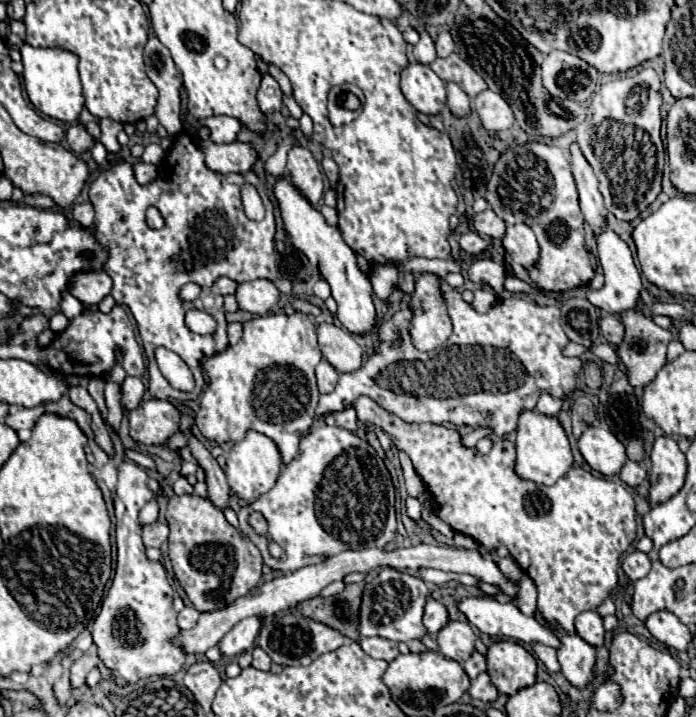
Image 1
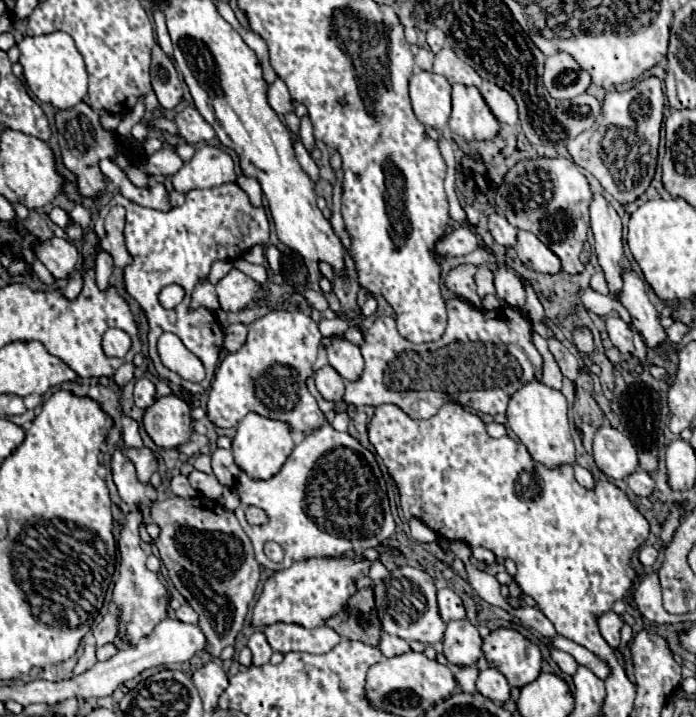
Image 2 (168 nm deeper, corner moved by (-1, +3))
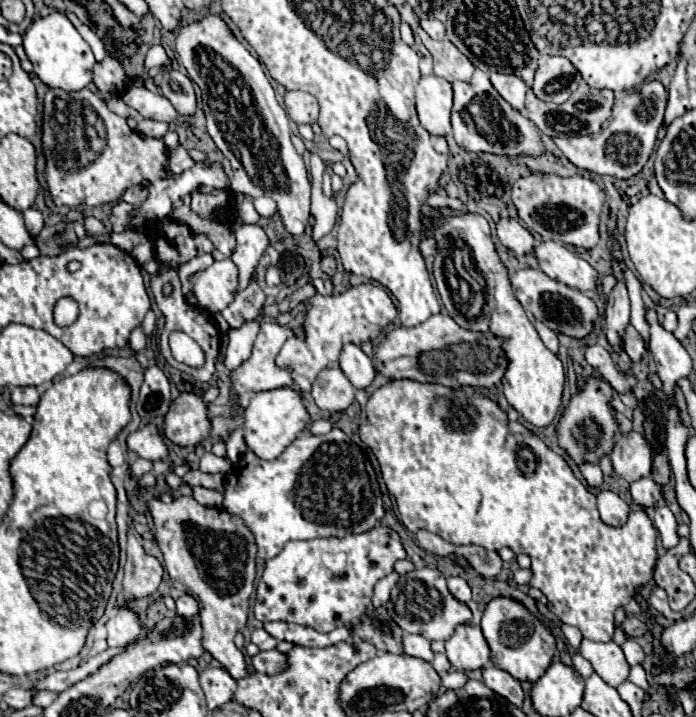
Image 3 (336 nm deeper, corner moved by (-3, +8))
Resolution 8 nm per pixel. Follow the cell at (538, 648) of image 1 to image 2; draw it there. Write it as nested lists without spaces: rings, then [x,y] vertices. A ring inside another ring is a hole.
[[[551,649],[551,657],[553,657],[553,661],[559,665],[559,669],[561,669],[563,673],[573,675],[573,673],[577,671],[577,667],[579,667],[579,663],[577,663],[569,653],[563,653],[563,651],[557,651],[557,649]]]

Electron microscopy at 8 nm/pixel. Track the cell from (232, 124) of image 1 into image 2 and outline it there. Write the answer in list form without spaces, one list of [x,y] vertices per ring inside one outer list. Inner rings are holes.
[[[185,107],[181,113],[177,113],[175,123],[179,129],[179,137],[191,145],[201,141],[211,141],[215,137],[213,127],[193,107]]]

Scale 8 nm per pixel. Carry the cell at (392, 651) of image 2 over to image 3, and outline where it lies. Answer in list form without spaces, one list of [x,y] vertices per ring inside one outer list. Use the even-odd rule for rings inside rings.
[[[405,634],[403,636],[403,652],[409,654],[409,656],[423,658],[427,662],[433,660],[433,652],[429,648],[429,640],[425,640],[423,636],[417,636],[417,634]]]

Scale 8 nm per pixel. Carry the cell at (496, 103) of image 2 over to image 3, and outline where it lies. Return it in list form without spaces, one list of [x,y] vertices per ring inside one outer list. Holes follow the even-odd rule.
[[[491,74],[493,88],[515,108],[525,108],[525,84],[523,80],[517,80],[517,76],[505,76],[505,74]]]

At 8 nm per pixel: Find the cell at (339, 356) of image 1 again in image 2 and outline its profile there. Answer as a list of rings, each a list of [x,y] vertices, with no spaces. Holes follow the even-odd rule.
[[[335,337],[327,347],[329,365],[347,381],[357,381],[363,373],[363,357],[357,345]]]

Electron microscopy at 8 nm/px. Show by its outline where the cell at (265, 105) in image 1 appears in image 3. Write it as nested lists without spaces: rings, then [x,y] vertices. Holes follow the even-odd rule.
[[[287,90],[283,96],[287,116],[297,122],[297,124],[311,124],[317,120],[317,100],[307,94],[307,92],[297,92],[297,90]]]

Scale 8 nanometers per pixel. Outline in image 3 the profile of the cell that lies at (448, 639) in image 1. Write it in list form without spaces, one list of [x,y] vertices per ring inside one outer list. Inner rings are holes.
[[[459,624],[445,642],[449,662],[459,670],[477,670],[489,662],[489,646],[479,626]]]

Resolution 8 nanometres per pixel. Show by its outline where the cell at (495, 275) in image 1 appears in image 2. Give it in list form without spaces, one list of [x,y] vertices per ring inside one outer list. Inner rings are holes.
[[[497,269],[495,271],[495,289],[497,289],[497,295],[501,299],[505,299],[511,307],[523,307],[525,305],[527,293],[525,293],[521,279],[515,273],[511,273],[507,269]]]

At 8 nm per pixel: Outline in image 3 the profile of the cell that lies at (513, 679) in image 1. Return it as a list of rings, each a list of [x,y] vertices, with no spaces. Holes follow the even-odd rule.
[[[493,598],[481,618],[481,630],[491,648],[493,664],[517,680],[535,682],[551,664],[555,654],[555,638],[527,608],[515,600]]]

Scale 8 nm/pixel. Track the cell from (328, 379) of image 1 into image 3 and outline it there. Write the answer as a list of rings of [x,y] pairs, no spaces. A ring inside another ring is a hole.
[[[339,368],[323,370],[313,382],[313,400],[329,412],[343,412],[355,400],[355,388]]]

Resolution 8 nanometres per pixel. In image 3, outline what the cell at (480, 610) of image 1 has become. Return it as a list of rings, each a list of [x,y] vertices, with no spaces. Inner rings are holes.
[[[583,640],[581,642],[581,656],[591,662],[593,670],[609,684],[609,686],[619,686],[621,682],[627,680],[629,674],[629,664],[623,656],[623,650],[615,642],[593,642],[593,640]]]

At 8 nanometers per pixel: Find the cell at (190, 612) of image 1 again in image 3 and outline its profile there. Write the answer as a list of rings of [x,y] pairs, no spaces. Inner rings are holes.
[[[183,594],[177,598],[177,614],[183,616],[183,618],[193,618],[199,614],[199,604],[193,596],[189,594]]]

